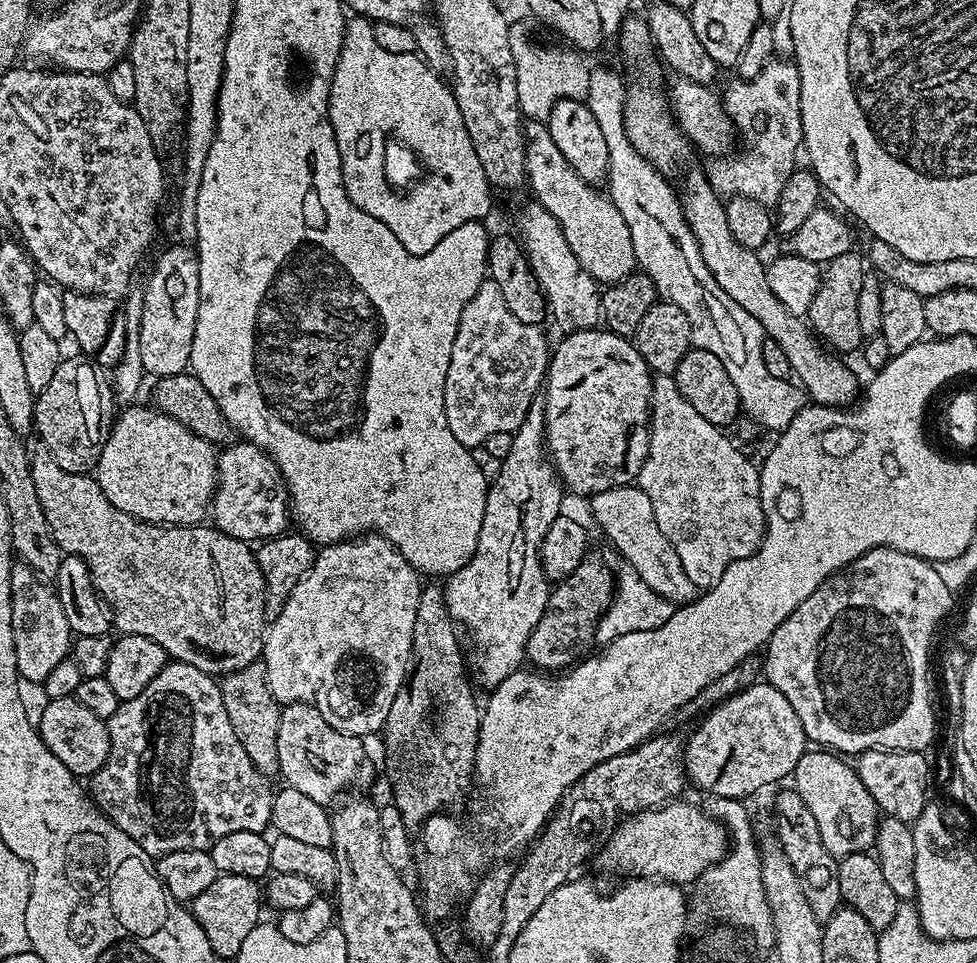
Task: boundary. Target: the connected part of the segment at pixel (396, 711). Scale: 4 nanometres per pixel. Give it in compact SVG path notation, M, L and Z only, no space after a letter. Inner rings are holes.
M425 587L420 593L418 618L414 618L408 676L382 729L385 746L404 767L396 776L394 803L409 830L419 829L431 816L451 809L448 807L455 800L463 801L474 780L481 709L478 704L476 708L464 681L464 656L456 632L444 605L443 587Z

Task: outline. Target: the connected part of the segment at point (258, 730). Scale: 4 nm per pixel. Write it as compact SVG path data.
M257 662L237 672L229 672L219 681L222 702L226 706L226 714L230 718L230 726L234 726L234 734L238 734L238 742L242 742L242 750L246 750L250 762L266 778L279 773L278 766L278 722L281 705L276 703L274 694L270 694L270 686L266 678L266 666Z

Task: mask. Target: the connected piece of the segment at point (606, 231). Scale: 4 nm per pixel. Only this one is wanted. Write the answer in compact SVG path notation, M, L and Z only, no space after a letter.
M528 120L524 126L526 143L526 184L534 195L535 203L541 204L562 226L562 234L566 236L566 243L574 252L585 271L597 282L604 286L616 284L637 271L634 242L630 238L630 226L618 214L605 195L598 196L593 185L578 178L578 170L562 158L562 150L550 138L547 123L539 120Z

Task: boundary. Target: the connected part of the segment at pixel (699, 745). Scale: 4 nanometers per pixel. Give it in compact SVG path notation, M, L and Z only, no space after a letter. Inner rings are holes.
M753 682L709 712L684 745L684 771L691 787L701 788L704 794L744 800L767 784L791 777L806 750L806 737L782 690L767 682Z

